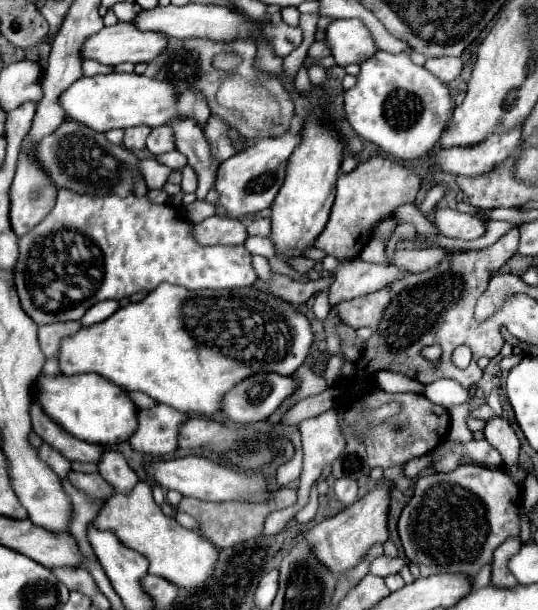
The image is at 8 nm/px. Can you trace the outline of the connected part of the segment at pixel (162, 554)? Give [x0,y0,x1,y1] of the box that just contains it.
[92,481,218,589]

